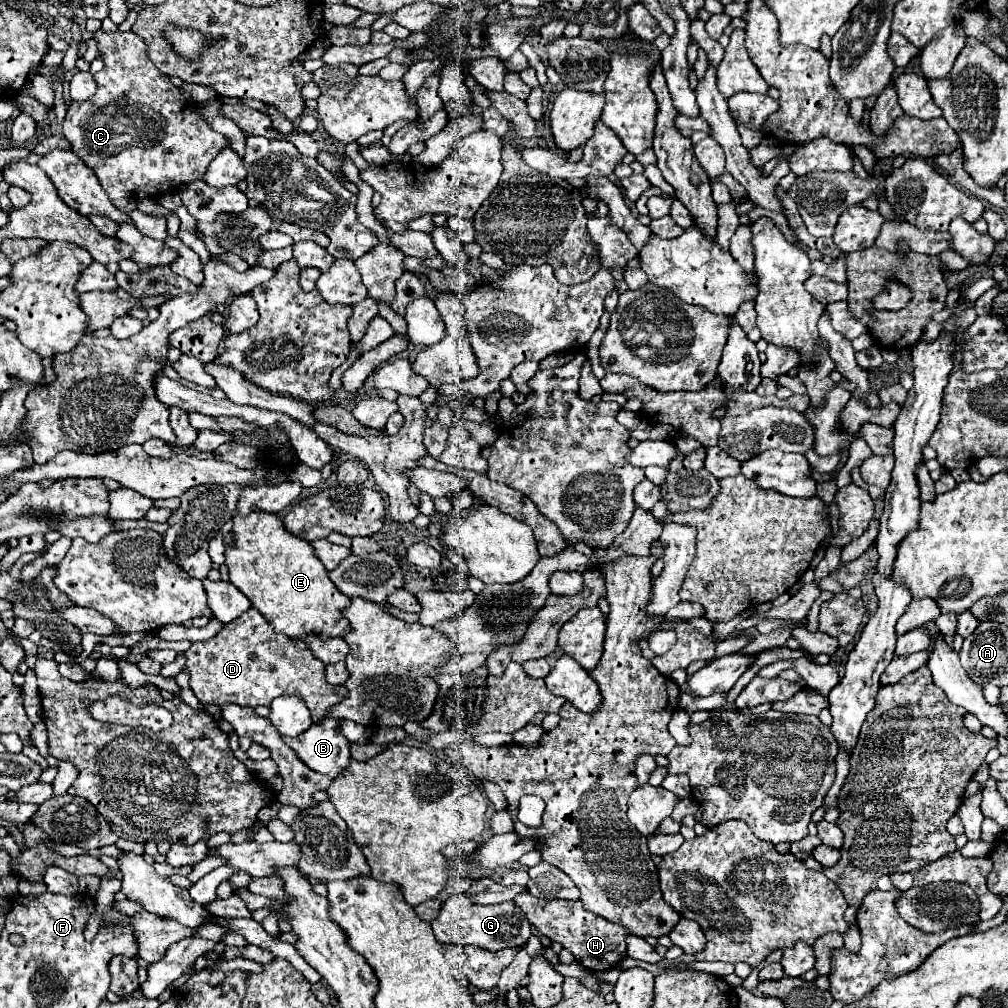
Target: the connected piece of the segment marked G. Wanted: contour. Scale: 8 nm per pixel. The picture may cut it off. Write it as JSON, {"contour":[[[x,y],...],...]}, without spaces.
{"contour":[[[454,895],[442,905],[438,917],[432,921],[432,931],[434,937],[444,945],[474,945],[486,951],[526,945],[532,935],[530,923],[526,921],[522,909],[518,909],[512,901],[498,905],[474,905],[466,895]]]}

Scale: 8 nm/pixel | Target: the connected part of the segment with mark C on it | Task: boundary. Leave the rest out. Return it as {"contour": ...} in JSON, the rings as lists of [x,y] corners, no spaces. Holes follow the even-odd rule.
{"contour":[[[102,29],[94,31],[92,37],[98,43],[98,53],[104,59],[104,69],[94,75],[98,91],[84,103],[72,103],[62,121],[62,133],[72,143],[72,151],[94,171],[98,181],[110,199],[130,199],[138,201],[152,197],[168,189],[180,189],[182,185],[202,179],[208,163],[220,153],[222,147],[228,147],[228,139],[222,133],[216,133],[210,125],[204,123],[200,107],[184,99],[178,87],[160,73],[146,55],[146,45],[132,31],[126,33],[106,33]],[[146,125],[160,125],[158,131],[146,131]]]}

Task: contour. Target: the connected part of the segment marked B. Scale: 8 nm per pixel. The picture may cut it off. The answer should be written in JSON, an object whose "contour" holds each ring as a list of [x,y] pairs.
{"contour":[[[326,719],[298,737],[282,739],[310,769],[326,773],[332,779],[346,771],[352,761],[350,743],[340,731],[340,719]]]}

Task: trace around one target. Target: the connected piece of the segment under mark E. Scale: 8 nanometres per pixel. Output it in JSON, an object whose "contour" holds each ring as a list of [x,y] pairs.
{"contour":[[[254,509],[250,515],[234,515],[234,547],[226,549],[226,565],[230,569],[230,583],[234,583],[252,603],[254,609],[274,627],[276,633],[284,633],[292,639],[306,639],[308,635],[320,635],[320,639],[344,637],[350,631],[348,621],[342,621],[342,611],[350,605],[350,599],[338,589],[328,577],[324,565],[316,559],[310,543],[286,533],[282,519],[272,513]]]}

